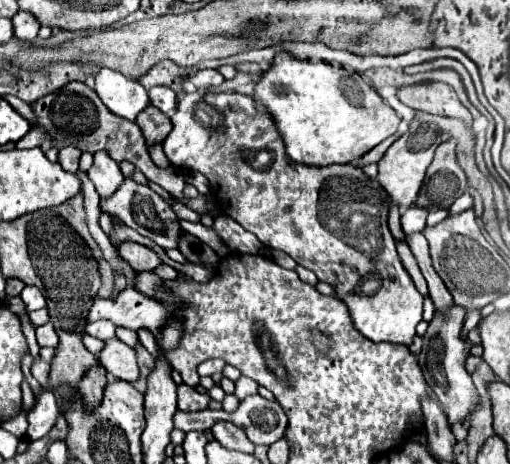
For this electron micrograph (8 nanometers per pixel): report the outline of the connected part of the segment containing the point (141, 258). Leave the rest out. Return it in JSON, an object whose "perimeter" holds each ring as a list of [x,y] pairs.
{"perimeter":[[[122,242],[118,246],[118,254],[124,262],[130,264],[130,268],[134,272],[142,272],[142,270],[154,270],[156,266],[164,264],[162,258],[152,250],[152,248],[146,248],[142,244],[136,244],[136,242]]]}

